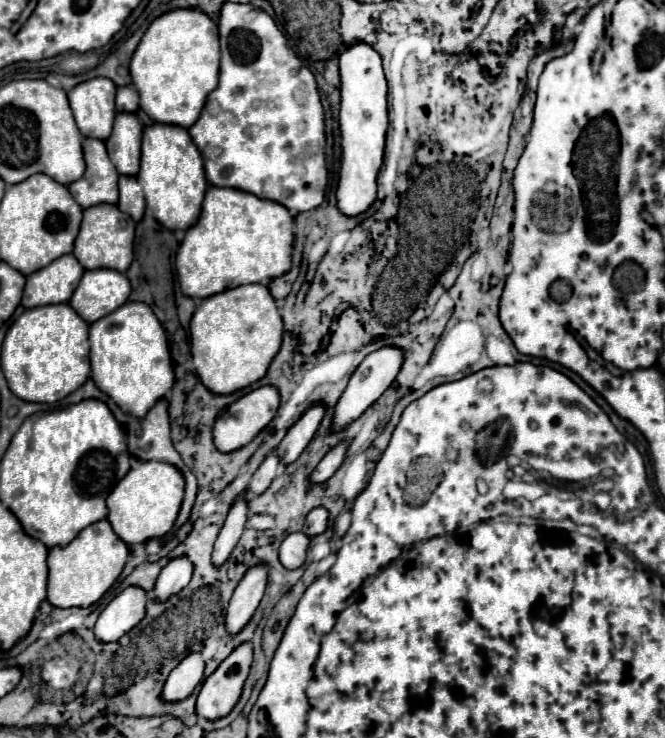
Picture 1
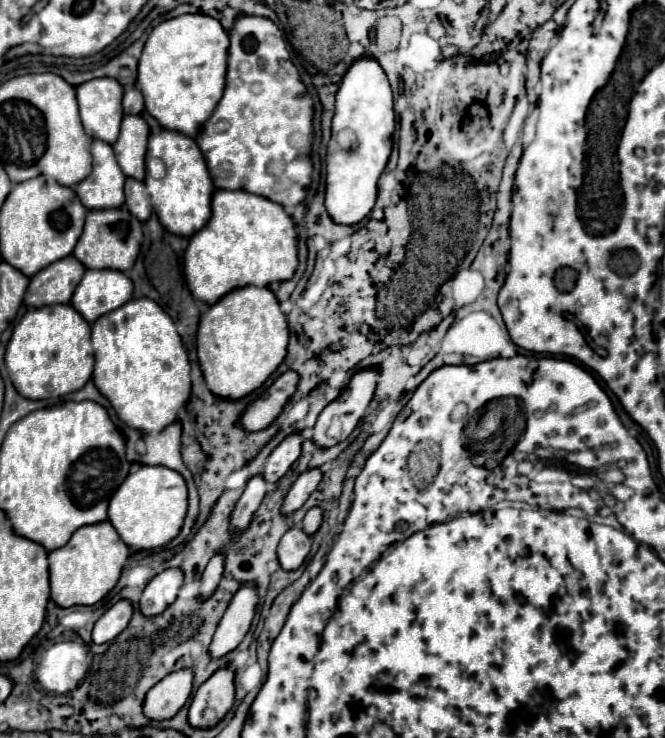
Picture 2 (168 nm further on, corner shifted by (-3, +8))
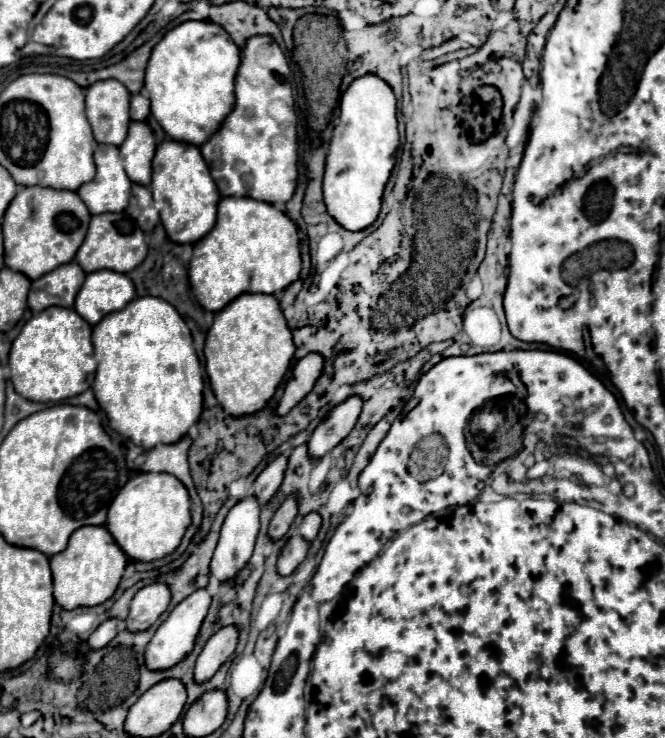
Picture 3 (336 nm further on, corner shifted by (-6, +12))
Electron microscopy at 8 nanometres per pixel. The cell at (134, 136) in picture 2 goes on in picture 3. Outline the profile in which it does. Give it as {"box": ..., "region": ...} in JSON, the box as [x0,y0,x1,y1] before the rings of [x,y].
{"box":[120,122,156,186],"region":[[[132,122],[128,136],[120,146],[120,156],[126,174],[134,184],[150,186],[154,150],[156,150],[156,140],[146,122]]]}

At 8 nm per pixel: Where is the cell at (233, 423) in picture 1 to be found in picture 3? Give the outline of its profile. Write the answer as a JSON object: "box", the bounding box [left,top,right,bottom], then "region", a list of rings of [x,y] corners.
{"box":[278,352,324,416],"region":[[[310,352],[302,360],[296,362],[294,374],[286,382],[284,396],[282,396],[280,404],[278,404],[278,412],[282,416],[288,414],[304,396],[308,396],[308,392],[312,392],[316,380],[322,374],[322,366],[324,366],[324,358],[320,354],[316,354],[316,352]]]}

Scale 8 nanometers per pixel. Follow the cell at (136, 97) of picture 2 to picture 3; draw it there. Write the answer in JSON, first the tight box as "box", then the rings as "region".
{"box":[130,94,150,122],"region":[[[134,94],[130,100],[130,118],[136,122],[146,120],[150,114],[150,100],[144,94]]]}

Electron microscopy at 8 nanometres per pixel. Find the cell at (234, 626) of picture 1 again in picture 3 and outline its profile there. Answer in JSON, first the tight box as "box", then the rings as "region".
{"box":[194,628,238,684],"region":[[[222,628],[220,632],[216,632],[204,646],[204,650],[200,652],[198,660],[196,660],[196,668],[194,668],[194,682],[202,684],[208,682],[216,670],[232,656],[232,652],[236,650],[238,644],[238,632],[236,628]]]}

